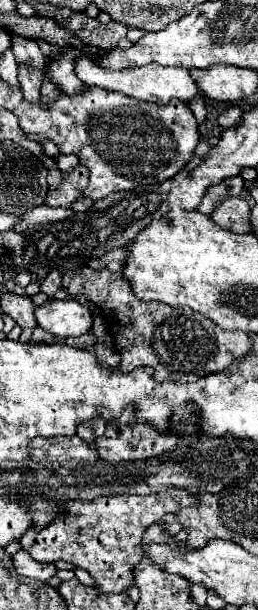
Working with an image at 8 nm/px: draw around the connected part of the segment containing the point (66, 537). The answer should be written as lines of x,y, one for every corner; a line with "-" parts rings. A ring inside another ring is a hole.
167,489
165,493
137,497
99,497
95,501
67,501
65,513
59,515
51,525
41,531
27,531
21,537
23,549
41,563
69,561
79,569
85,569
95,581
97,587
105,593
123,593
133,581
133,569
143,559
141,555
141,537
153,523
163,523
167,513
175,513
183,507
195,503
195,497
185,489

